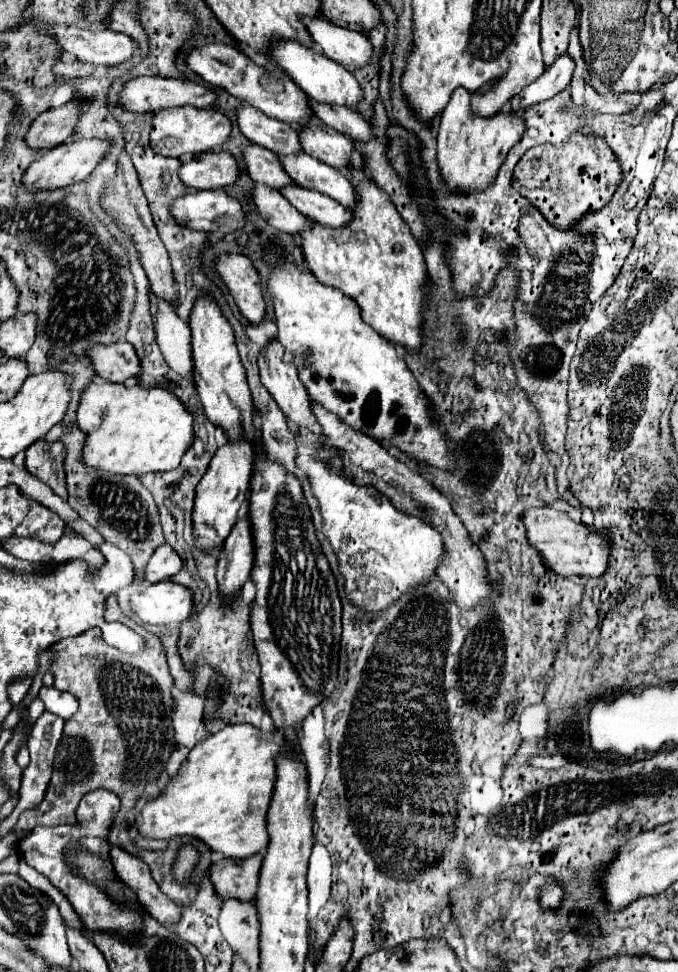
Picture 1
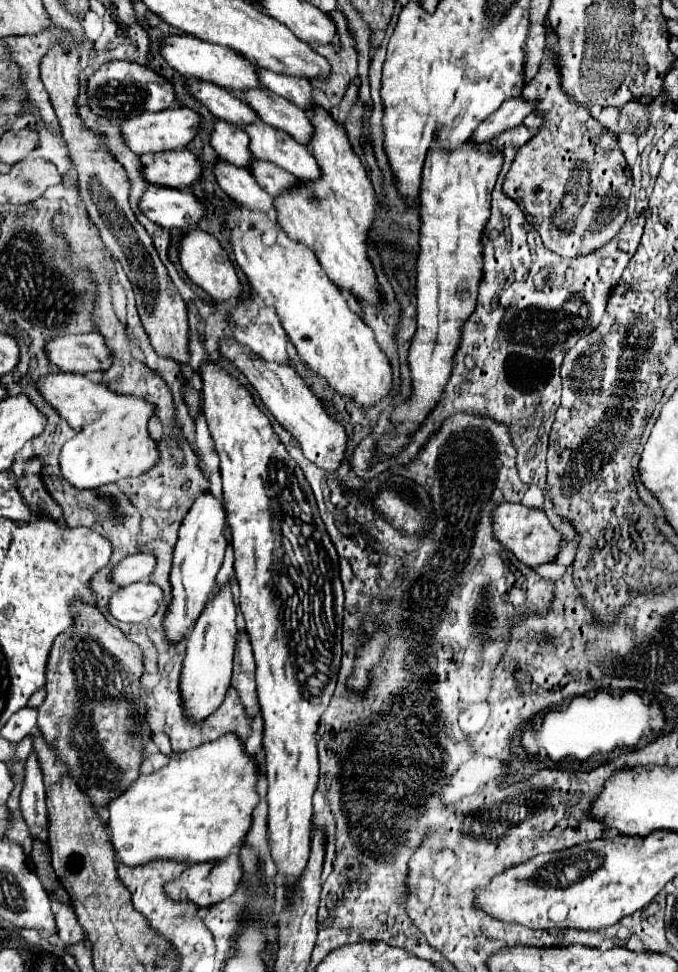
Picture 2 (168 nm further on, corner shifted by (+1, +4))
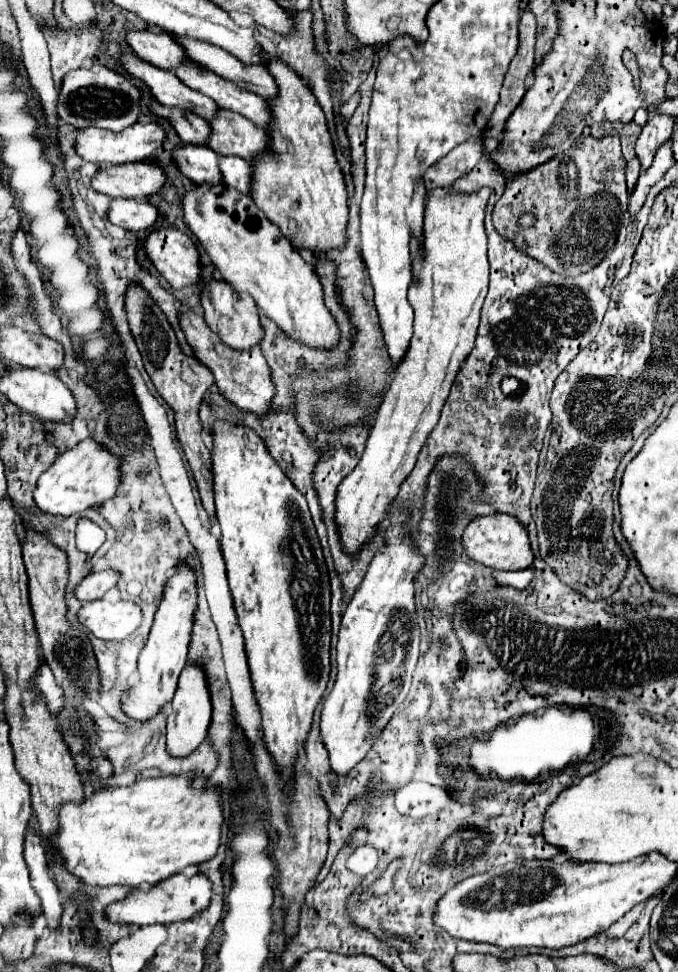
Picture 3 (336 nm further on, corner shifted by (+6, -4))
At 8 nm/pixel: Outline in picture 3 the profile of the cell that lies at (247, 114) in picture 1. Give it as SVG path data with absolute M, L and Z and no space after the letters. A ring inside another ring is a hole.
M130 52L120 56L120 64L132 78L146 84L150 88L152 96L160 104L186 108L186 110L196 112L198 116L202 116L206 120L210 120L216 114L218 106L208 96L204 96L204 94L200 94L196 90L190 90L172 72L160 70L160 68L140 60L138 56L134 56Z

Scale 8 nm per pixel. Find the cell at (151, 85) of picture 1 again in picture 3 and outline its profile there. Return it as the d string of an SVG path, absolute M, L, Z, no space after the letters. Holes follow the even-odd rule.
M92 64L90 68L78 68L64 76L56 98L56 114L62 122L72 124L74 128L94 126L120 132L126 126L136 124L140 116L138 100L140 100L140 90L128 78L108 70L102 64Z

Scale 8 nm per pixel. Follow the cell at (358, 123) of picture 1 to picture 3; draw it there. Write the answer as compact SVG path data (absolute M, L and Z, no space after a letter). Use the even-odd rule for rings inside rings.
M174 36L174 40L184 48L188 58L198 62L206 70L212 70L220 78L232 80L238 86L246 88L248 92L256 92L264 100L276 96L278 88L274 84L274 78L264 66L244 64L236 60L230 52L216 48L214 44L204 44L204 40L188 40L188 36Z

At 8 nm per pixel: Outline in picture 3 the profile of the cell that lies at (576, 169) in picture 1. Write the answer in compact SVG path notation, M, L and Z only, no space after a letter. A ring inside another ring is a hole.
M580 136L574 140L570 150L548 160L540 168L534 168L510 180L510 186L506 186L502 198L494 206L492 212L494 228L500 232L500 236L520 246L520 252L532 256L534 260L540 260L552 272L560 276L580 276L590 268L594 268L596 264L600 264L600 260L604 260L604 256L616 244L620 228L624 226L626 208L628 208L624 168L626 160L622 158L618 136L604 136L600 140L592 136ZM524 212L532 212L536 216L534 228L522 230L516 226L516 220Z

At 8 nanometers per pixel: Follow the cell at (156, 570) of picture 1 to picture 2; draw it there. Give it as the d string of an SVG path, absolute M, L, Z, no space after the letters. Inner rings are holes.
M137 552L123 558L113 570L113 582L119 586L129 586L139 580L147 580L153 574L157 558L149 552Z

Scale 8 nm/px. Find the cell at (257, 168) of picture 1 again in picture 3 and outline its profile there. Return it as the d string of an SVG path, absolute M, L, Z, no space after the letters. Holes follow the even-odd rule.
M158 102L148 104L148 110L160 118L166 118L184 144L206 144L210 136L210 126L194 112L188 112L184 108L168 108Z

